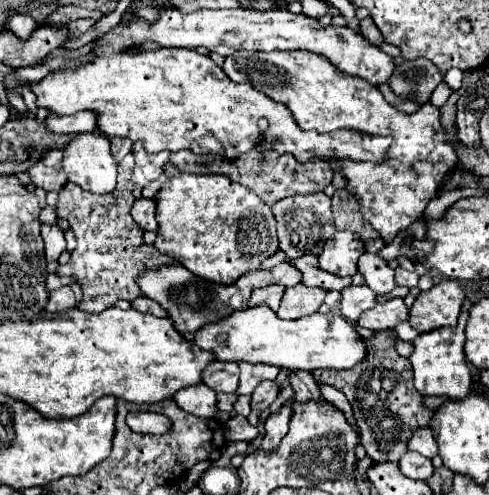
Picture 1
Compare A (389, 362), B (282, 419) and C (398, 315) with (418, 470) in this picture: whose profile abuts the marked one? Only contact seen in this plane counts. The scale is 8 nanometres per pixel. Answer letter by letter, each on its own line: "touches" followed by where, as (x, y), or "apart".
A: touches (401, 455)
B: apart
C: apart

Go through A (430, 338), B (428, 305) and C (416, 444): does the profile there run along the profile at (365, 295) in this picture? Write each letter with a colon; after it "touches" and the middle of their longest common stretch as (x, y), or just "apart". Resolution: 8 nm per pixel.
A: apart
B: apart
C: apart

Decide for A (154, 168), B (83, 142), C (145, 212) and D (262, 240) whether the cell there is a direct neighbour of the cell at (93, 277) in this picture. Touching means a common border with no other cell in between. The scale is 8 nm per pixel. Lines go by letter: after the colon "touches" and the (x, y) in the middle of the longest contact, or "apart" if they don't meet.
A: touches (132, 168)
B: touches (95, 193)
C: touches (135, 219)
D: touches (167, 255)

